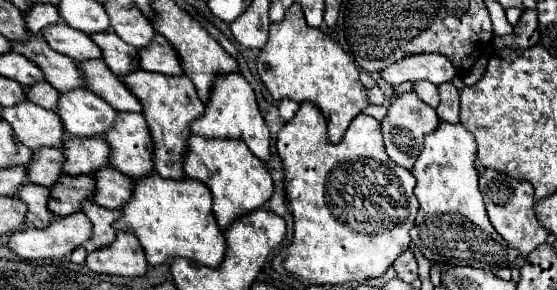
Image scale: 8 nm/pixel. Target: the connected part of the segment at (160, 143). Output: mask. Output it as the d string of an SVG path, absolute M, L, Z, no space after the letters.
M133 70L127 76L121 76L121 82L131 90L131 94L141 102L143 116L147 120L151 138L153 138L153 164L163 178L183 178L183 156L187 150L189 124L191 120L203 114L203 102L197 98L193 82L181 76L165 76L145 70Z

